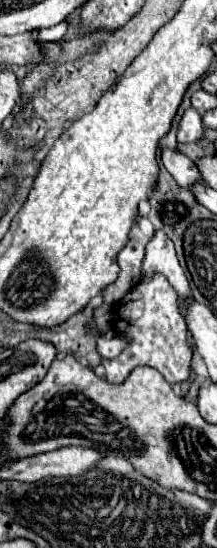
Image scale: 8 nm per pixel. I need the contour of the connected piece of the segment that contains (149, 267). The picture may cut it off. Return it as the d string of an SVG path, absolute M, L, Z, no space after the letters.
M155 230L155 236L147 244L147 254L143 260L141 276L149 276L153 272L163 274L169 280L169 284L175 288L179 298L183 298L185 302L191 300L191 288L189 288L185 272L177 260L173 242L161 230Z

